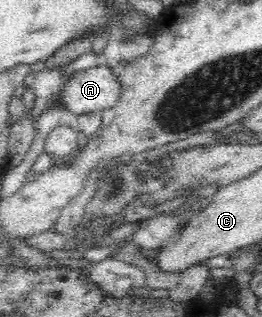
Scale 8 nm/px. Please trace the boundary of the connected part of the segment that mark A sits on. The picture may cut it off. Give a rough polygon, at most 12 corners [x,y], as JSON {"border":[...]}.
{"border":[[104,63],[80,70],[57,99],[75,117],[115,107],[118,72]]}

